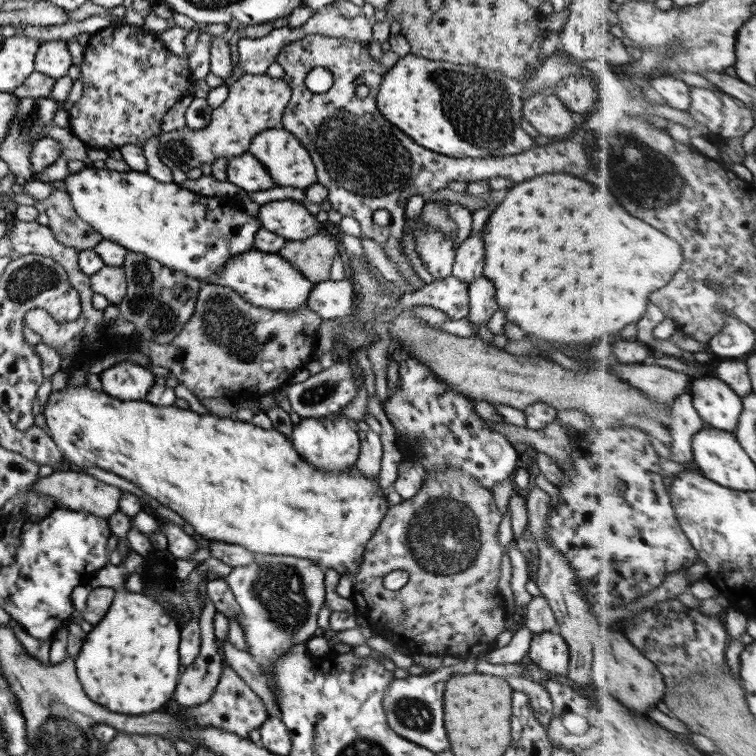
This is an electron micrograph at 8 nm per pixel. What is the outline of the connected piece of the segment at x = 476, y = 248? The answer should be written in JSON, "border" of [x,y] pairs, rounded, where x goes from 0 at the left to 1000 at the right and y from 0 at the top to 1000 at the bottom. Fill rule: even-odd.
{"border":[[[619,311],[601,333],[597,364],[616,378],[638,365],[640,332],[638,315],[634,311]]]}

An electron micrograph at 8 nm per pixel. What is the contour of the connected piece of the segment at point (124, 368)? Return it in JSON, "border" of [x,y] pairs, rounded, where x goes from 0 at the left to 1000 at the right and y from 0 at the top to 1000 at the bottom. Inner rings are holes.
{"border":[[[157,479],[130,496],[134,516],[157,529],[189,529],[204,509],[204,496],[187,483]]]}

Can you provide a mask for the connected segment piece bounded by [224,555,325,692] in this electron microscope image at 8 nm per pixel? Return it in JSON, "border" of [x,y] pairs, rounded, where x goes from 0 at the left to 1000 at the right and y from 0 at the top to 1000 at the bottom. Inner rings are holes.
{"border":[[[339,734],[332,746],[306,751],[296,765],[319,806],[316,829],[321,836],[327,864],[353,896],[357,915],[364,906],[358,877],[377,866],[385,853],[405,851],[419,833],[419,811],[427,802],[430,788],[427,758],[425,751],[406,739]]]}

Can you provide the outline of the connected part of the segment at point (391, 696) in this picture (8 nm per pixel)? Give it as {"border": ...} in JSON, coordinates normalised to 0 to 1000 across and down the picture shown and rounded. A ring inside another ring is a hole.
{"border":[[[604,877],[595,881],[585,881],[562,893],[538,893],[536,897],[520,897],[515,901],[512,911],[504,922],[505,939],[509,944],[509,956],[522,971],[557,985],[569,995],[589,992],[591,976],[586,966],[583,952],[583,918],[586,918],[586,902],[599,893],[610,893],[620,886],[616,877]]]}

